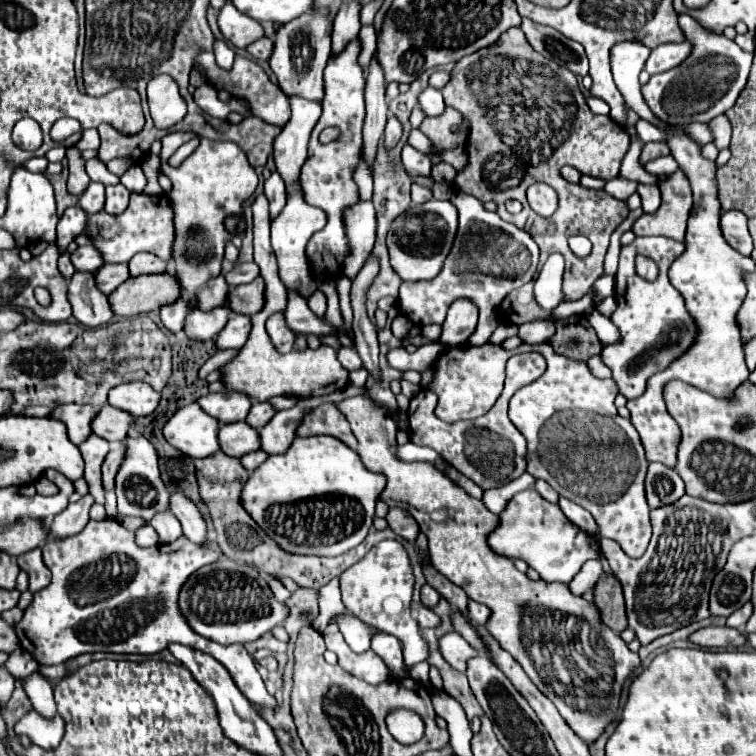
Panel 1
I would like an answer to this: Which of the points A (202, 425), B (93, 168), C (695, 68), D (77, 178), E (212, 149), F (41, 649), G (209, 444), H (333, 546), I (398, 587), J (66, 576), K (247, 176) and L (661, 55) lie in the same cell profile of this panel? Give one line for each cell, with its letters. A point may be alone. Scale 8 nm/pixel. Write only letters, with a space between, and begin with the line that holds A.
A G
B
C
D
E K
F J
H
I
L

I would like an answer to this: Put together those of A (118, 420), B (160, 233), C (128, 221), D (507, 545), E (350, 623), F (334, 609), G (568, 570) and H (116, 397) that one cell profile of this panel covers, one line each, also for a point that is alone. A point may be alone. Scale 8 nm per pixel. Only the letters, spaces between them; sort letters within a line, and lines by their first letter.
A
B C
D G
E
F
H

